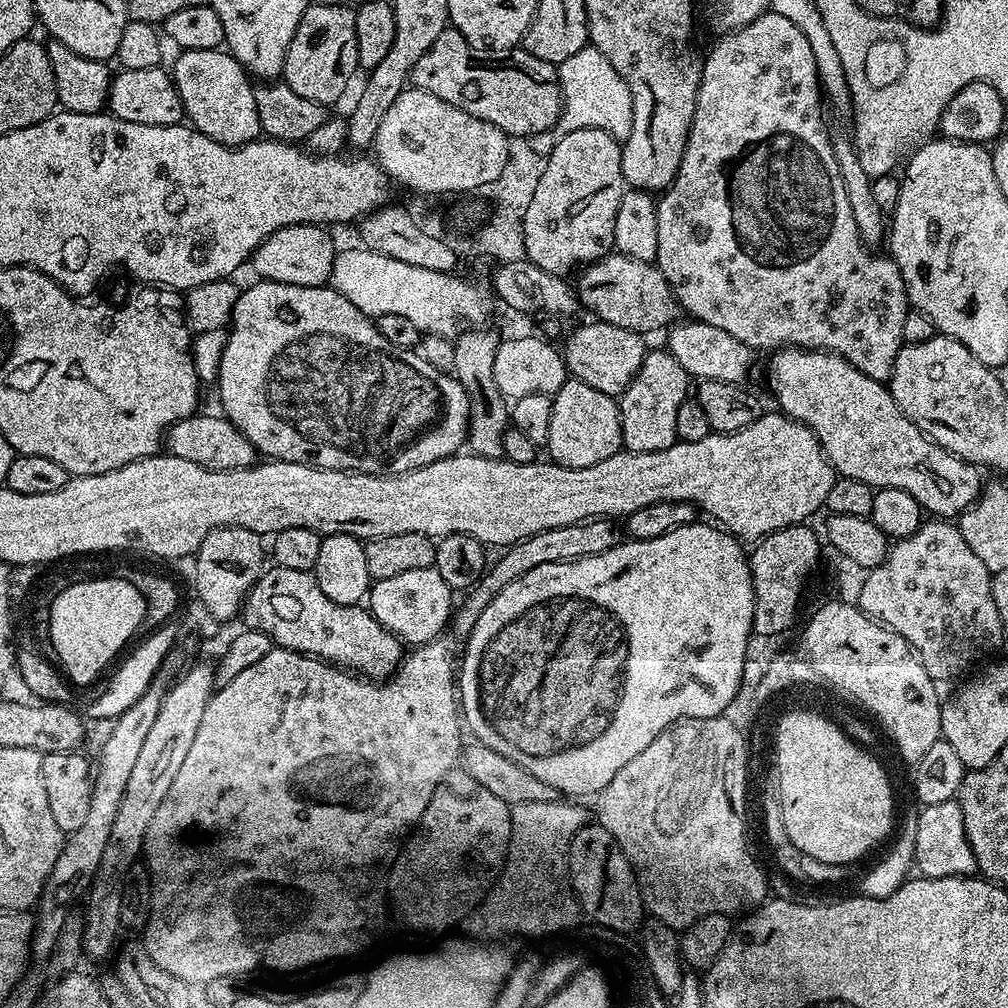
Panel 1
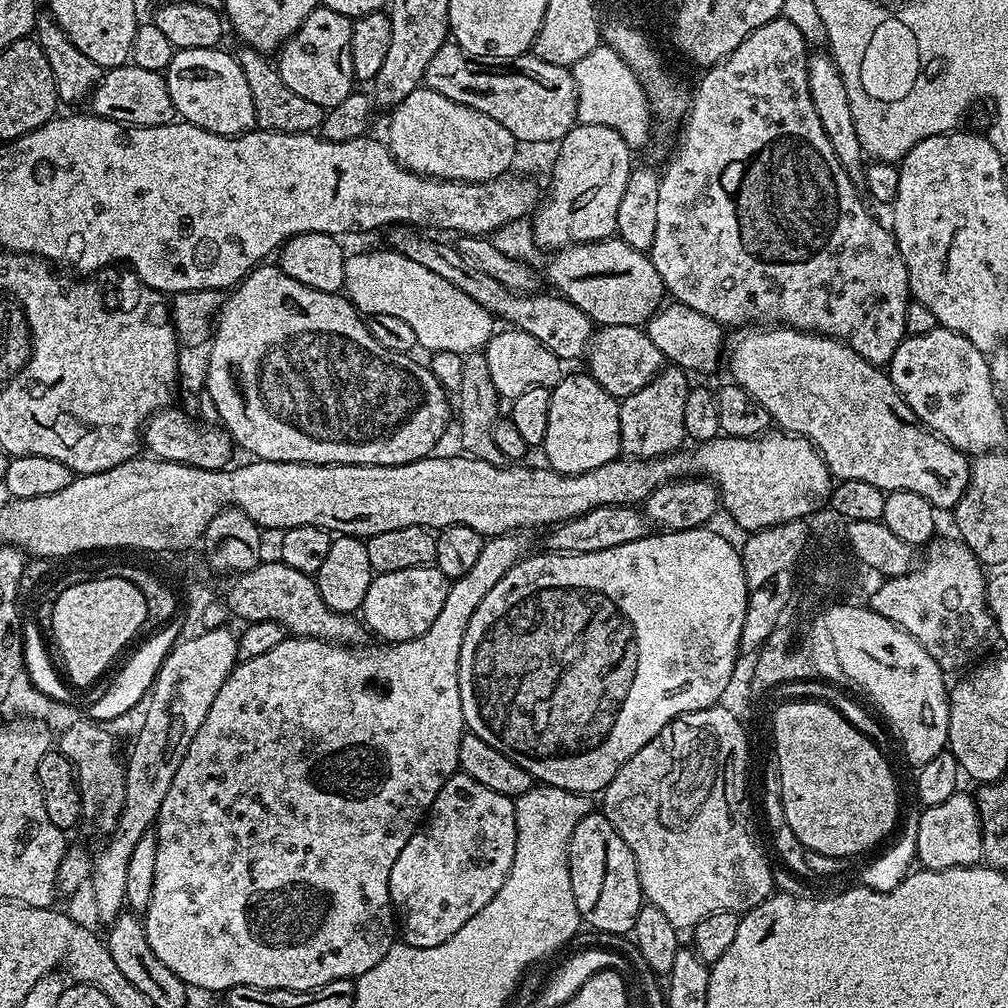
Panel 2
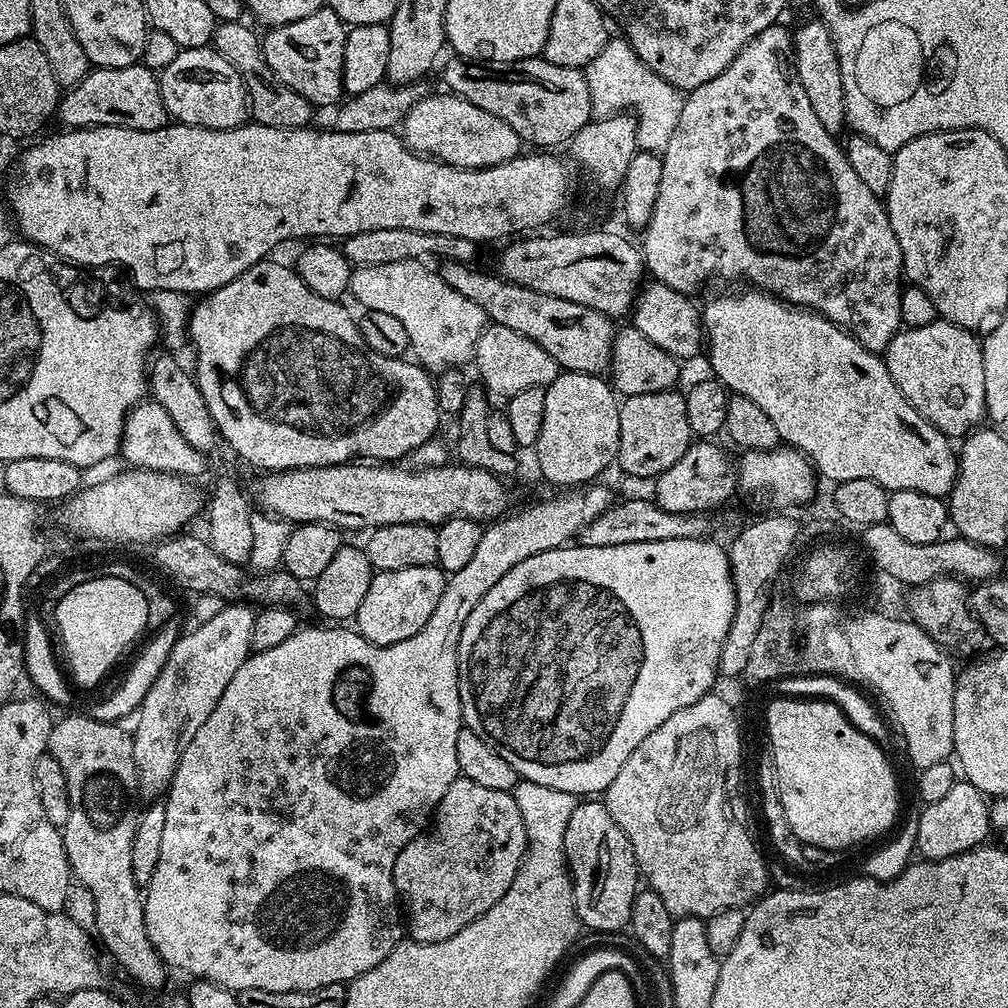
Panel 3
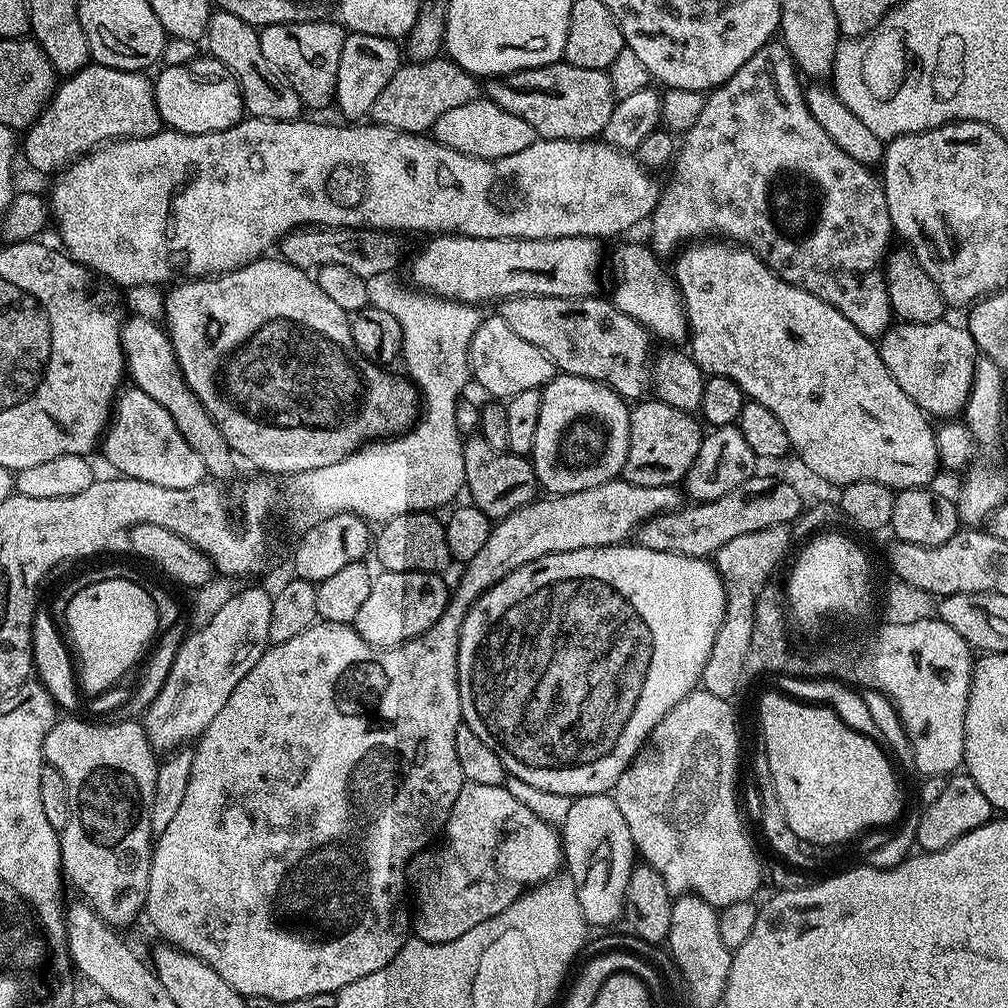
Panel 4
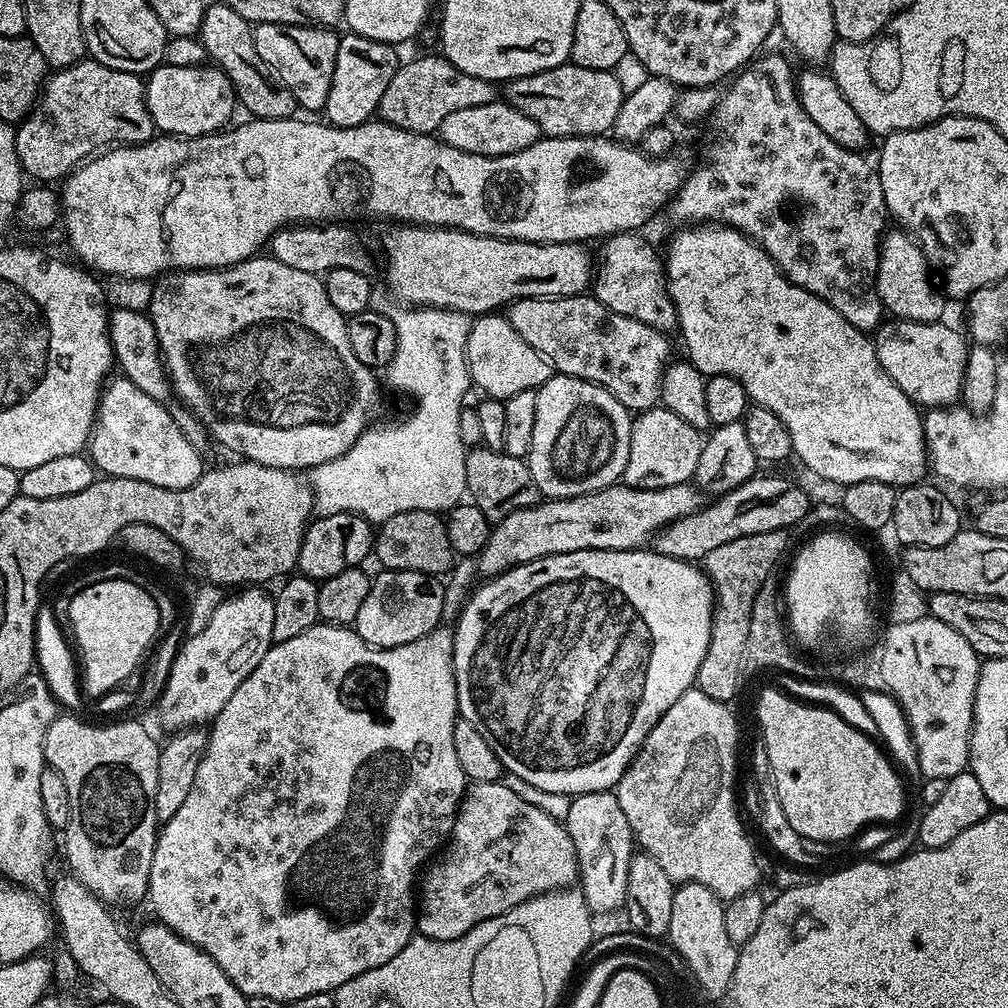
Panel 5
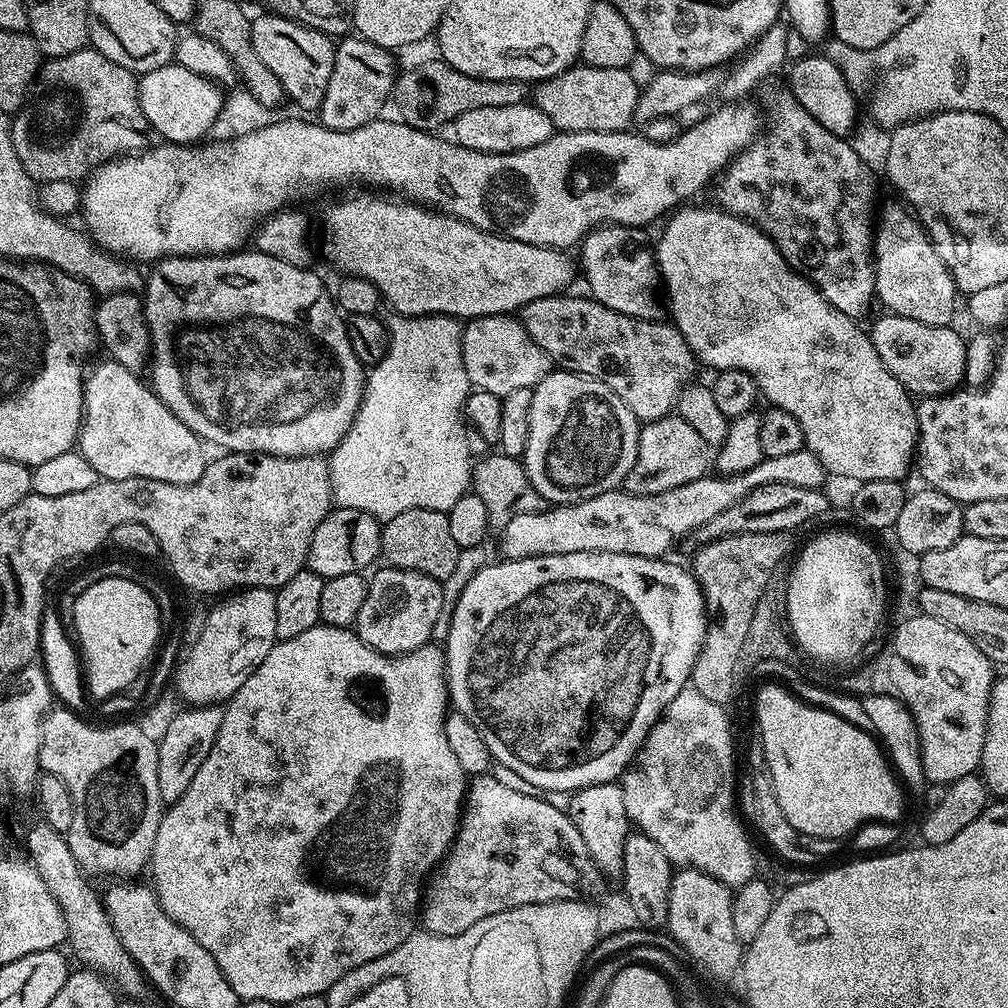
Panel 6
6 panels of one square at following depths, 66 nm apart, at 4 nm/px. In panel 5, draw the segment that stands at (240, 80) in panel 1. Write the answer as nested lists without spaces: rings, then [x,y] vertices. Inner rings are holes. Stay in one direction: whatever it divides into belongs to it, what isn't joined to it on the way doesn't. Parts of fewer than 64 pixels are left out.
[[[204,62],[190,66],[161,64],[147,73],[146,95],[152,121],[161,133],[169,136],[211,136],[221,131],[238,112],[236,91],[228,75]]]

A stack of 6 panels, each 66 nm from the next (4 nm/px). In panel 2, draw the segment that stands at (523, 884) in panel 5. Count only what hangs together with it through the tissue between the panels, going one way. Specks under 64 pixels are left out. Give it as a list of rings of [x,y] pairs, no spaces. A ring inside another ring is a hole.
[[[459,770],[445,782],[442,790],[438,790],[430,809],[430,819],[421,823],[410,842],[402,846],[402,854],[394,858],[394,870],[390,870],[388,889],[403,943],[425,948],[446,942],[446,938],[458,934],[458,930],[462,930],[462,926],[466,926],[466,922],[470,922],[470,918],[474,918],[474,914],[502,890],[502,882],[506,882],[510,874],[516,845],[515,805],[513,797],[498,794],[498,790],[482,786],[482,782]]]

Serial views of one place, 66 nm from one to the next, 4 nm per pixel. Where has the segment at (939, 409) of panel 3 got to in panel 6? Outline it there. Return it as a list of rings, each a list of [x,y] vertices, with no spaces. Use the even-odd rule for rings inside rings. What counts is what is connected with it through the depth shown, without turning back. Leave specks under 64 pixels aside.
[[[883,315],[870,327],[872,345],[878,350],[882,366],[898,378],[905,392],[916,398],[943,396],[956,386],[954,384],[965,379],[966,340],[955,332],[955,327],[926,326],[926,322],[914,322],[914,318]]]

